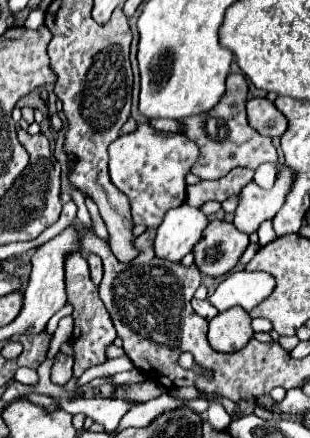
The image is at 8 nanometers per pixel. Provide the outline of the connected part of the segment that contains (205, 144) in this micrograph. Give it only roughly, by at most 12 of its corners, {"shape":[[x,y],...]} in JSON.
{"shape":[[227,78],[211,112],[185,120],[201,150],[191,172],[277,164],[269,136],[249,126],[247,80]]}

